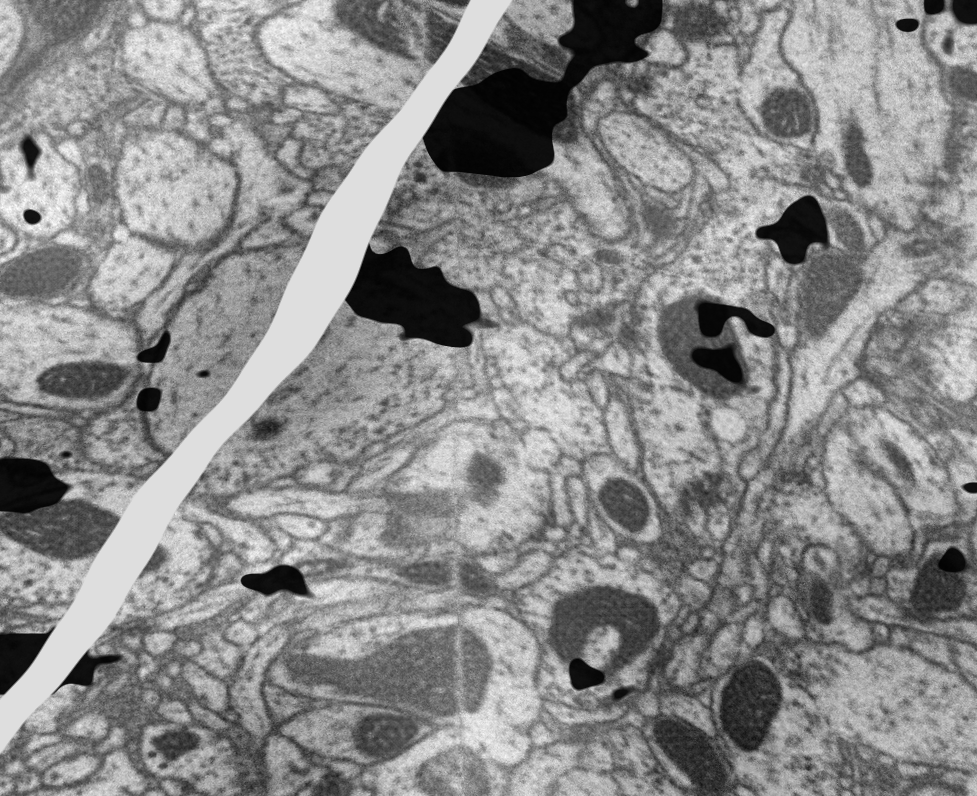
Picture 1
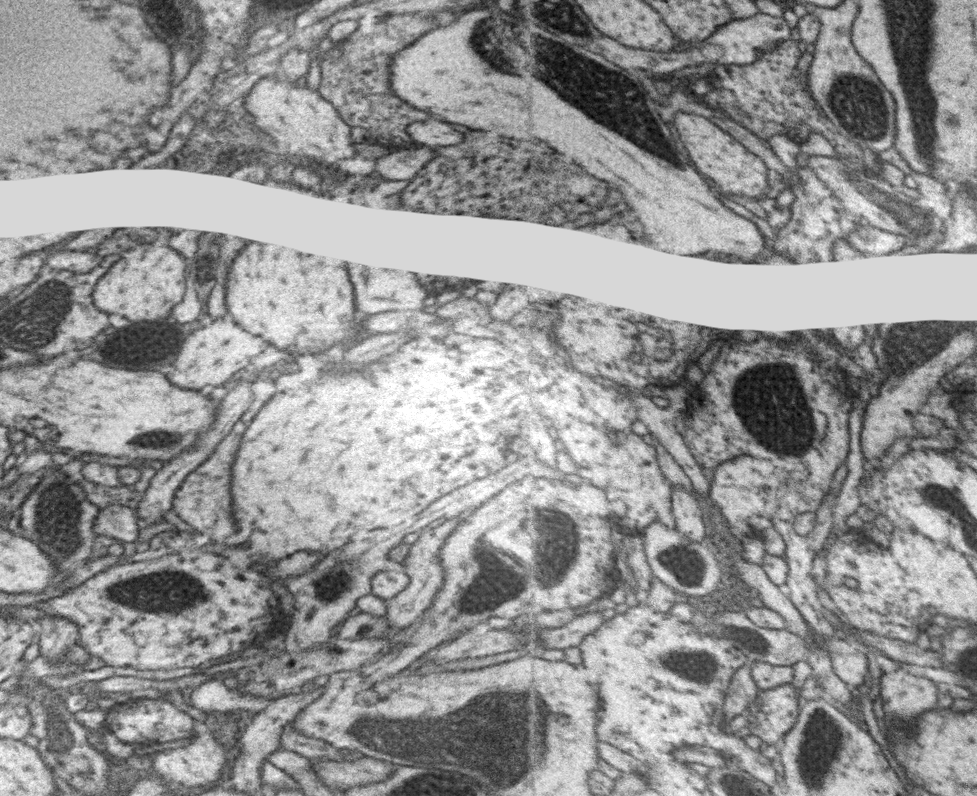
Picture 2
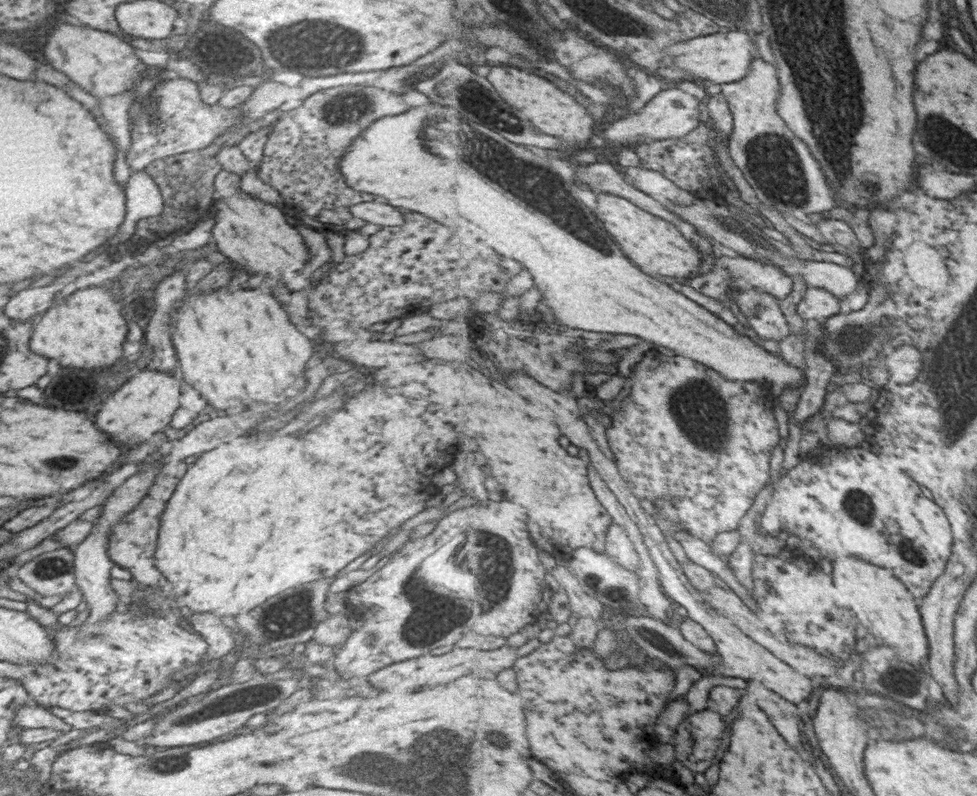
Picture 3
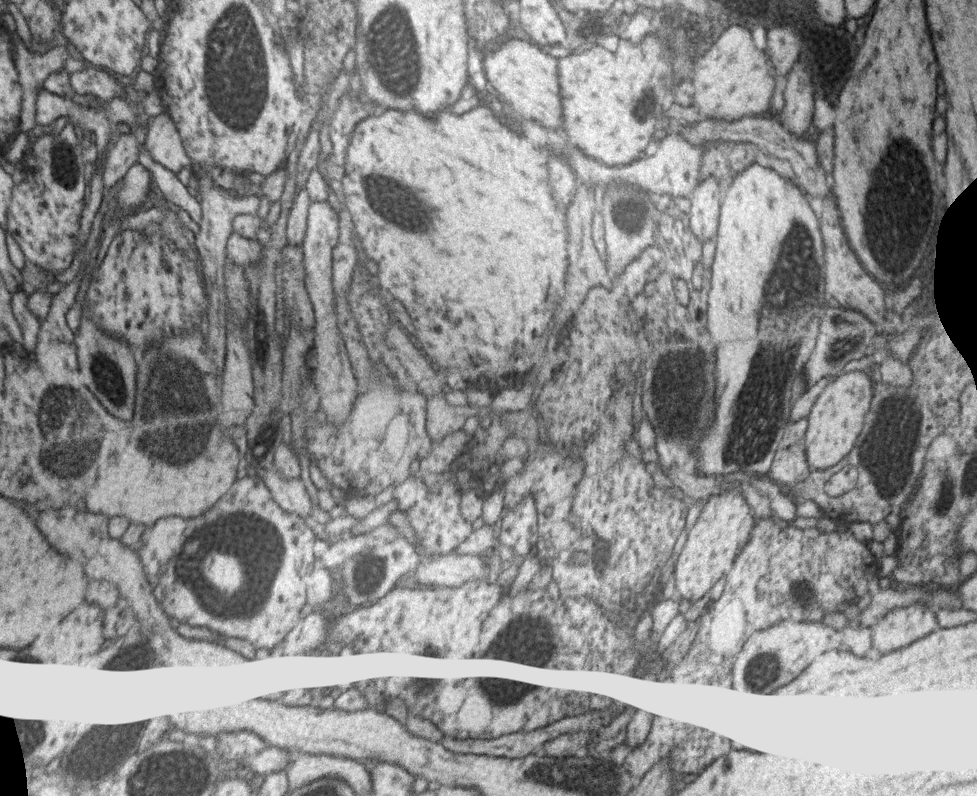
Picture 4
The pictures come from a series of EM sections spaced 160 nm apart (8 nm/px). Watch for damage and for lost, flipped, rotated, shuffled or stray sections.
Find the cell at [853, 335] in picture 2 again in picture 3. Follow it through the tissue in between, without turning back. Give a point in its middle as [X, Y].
[763, 315]

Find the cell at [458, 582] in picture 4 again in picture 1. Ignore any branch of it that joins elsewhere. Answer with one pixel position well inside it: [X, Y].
[619, 418]

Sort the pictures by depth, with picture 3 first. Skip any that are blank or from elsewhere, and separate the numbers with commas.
3, 2, 1, 4

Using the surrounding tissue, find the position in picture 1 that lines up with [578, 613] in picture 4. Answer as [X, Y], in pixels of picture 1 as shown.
[679, 286]

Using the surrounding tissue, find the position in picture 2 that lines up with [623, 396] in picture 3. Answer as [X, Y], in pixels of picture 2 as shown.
[686, 382]

